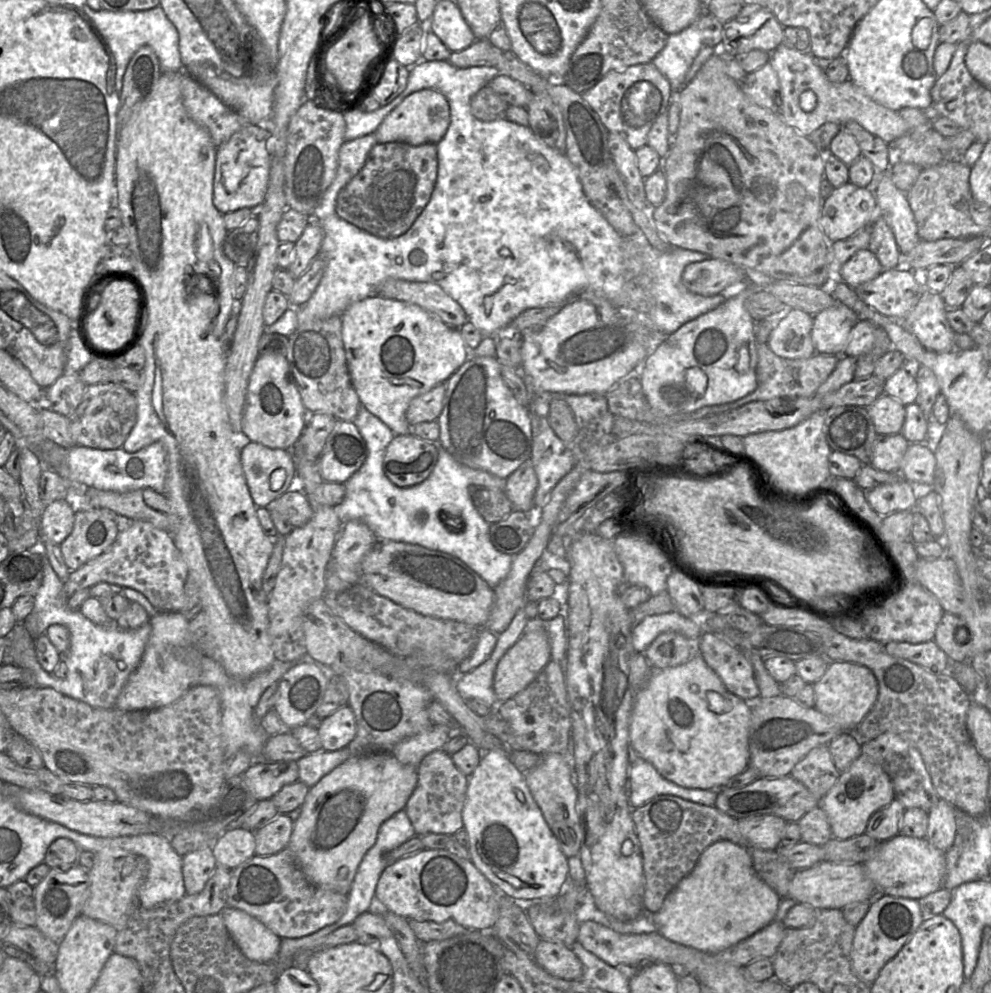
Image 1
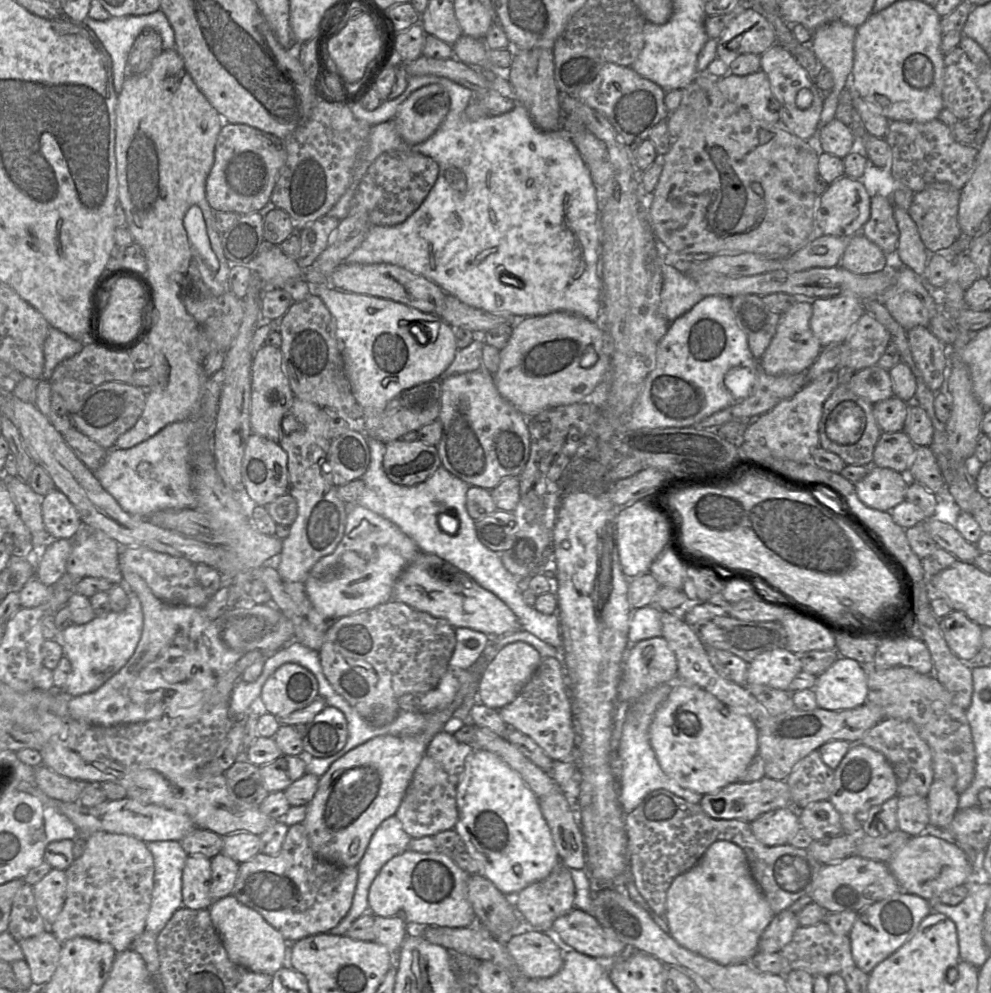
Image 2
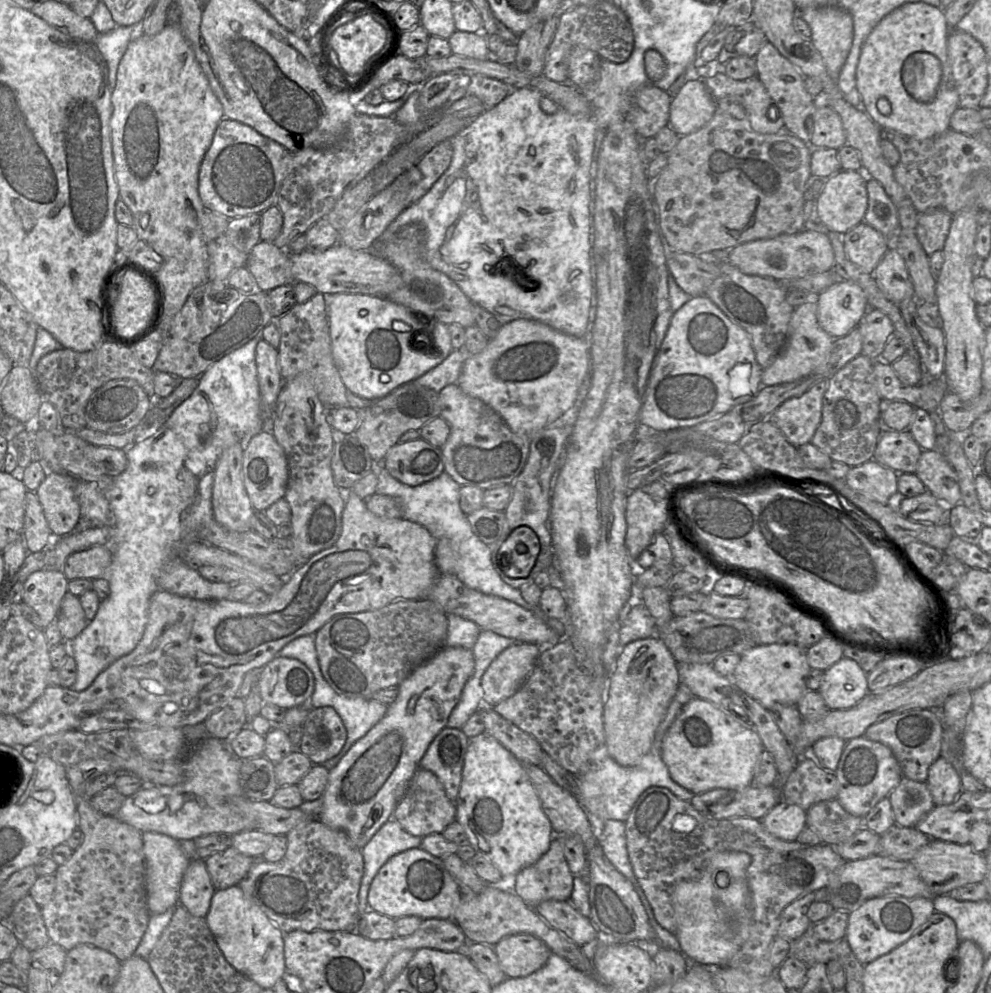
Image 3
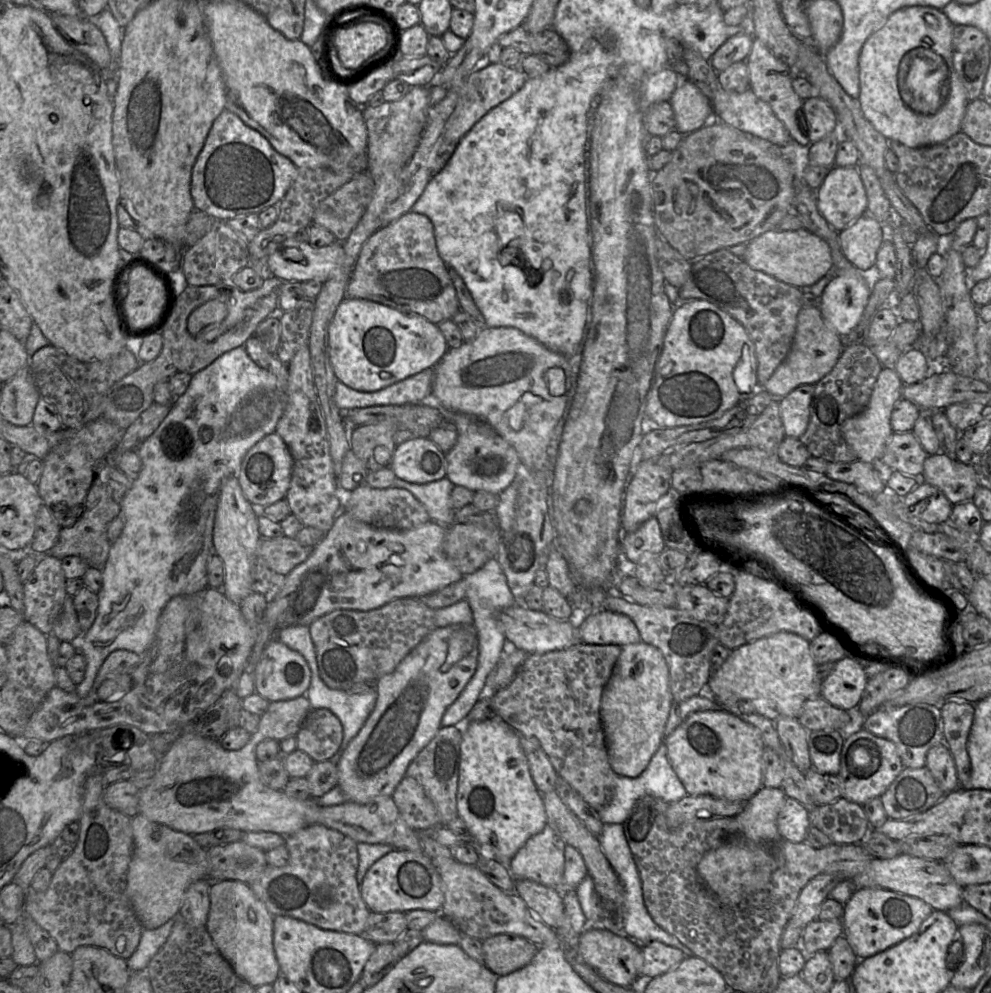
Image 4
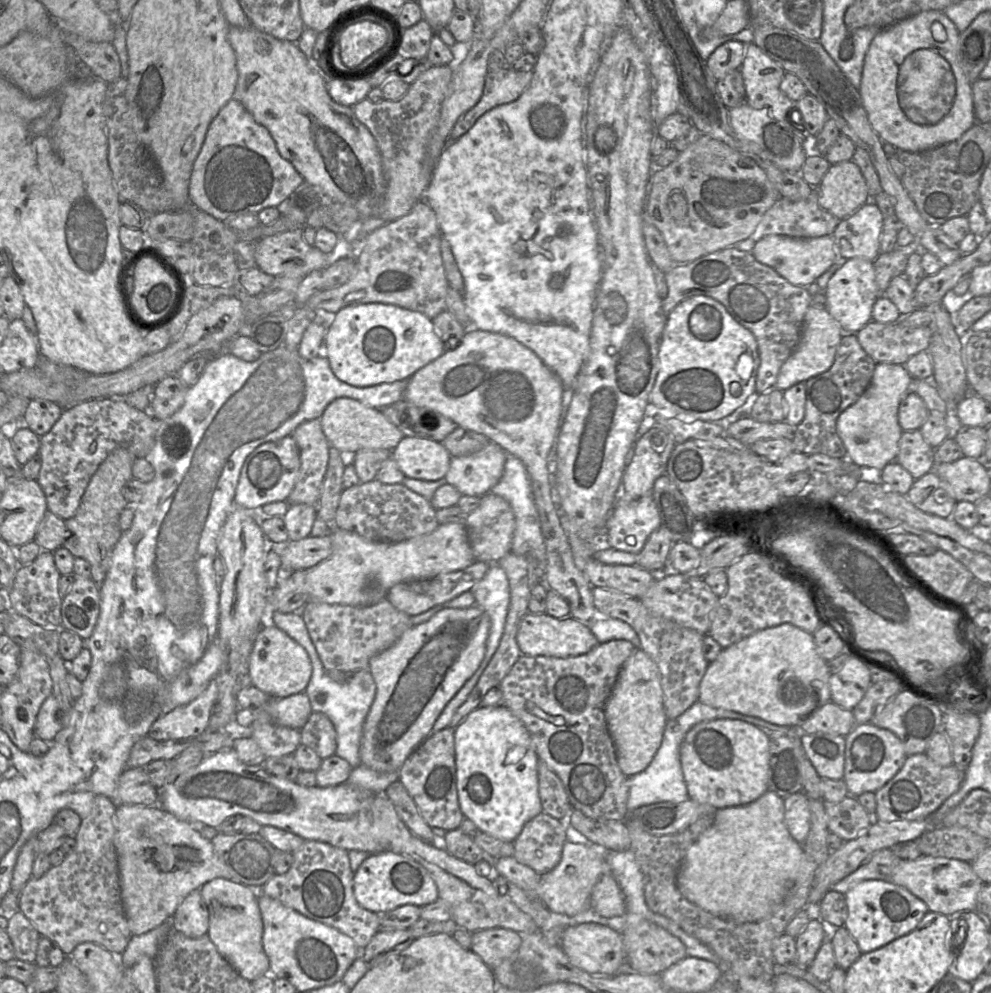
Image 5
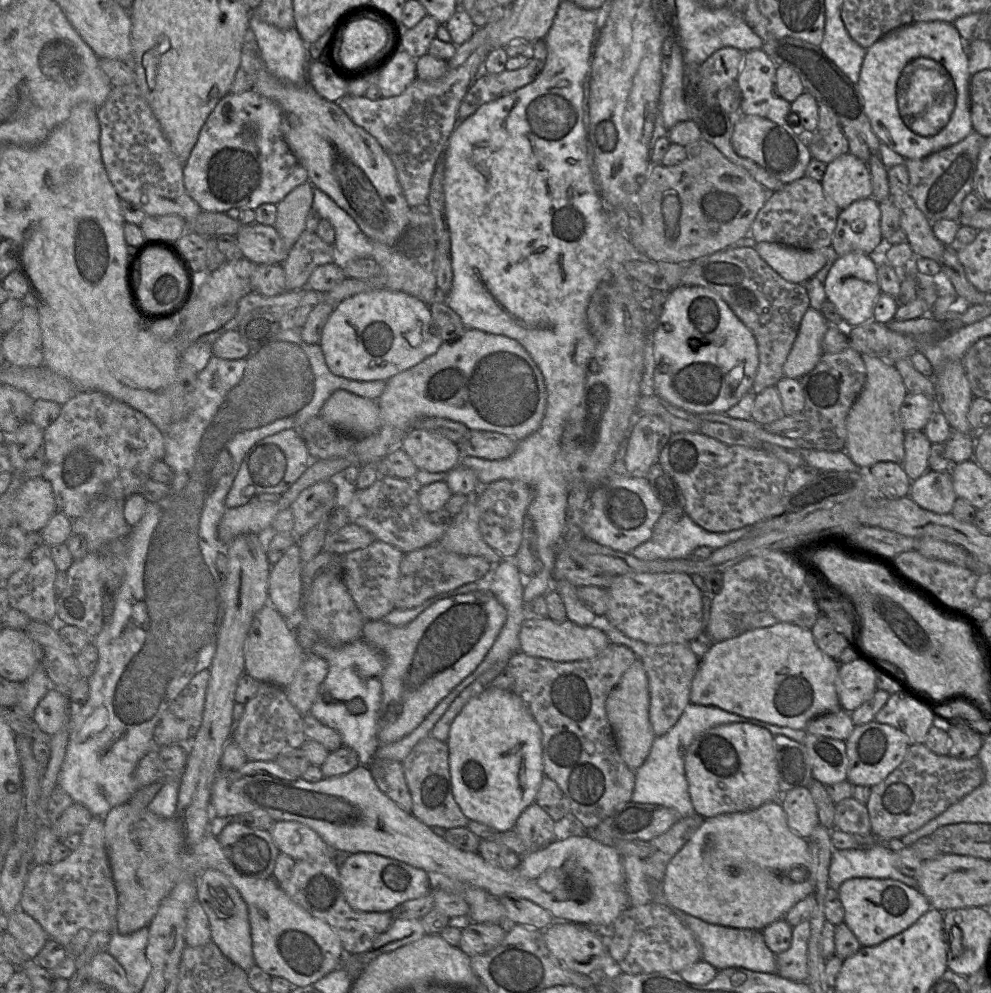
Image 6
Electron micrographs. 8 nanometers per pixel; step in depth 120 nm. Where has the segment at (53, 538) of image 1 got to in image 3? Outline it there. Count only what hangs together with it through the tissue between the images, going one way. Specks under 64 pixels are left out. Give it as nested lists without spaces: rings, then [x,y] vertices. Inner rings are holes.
[[[48,471],[35,491],[53,538],[71,534],[81,519],[80,505],[75,495],[78,481],[68,473]]]

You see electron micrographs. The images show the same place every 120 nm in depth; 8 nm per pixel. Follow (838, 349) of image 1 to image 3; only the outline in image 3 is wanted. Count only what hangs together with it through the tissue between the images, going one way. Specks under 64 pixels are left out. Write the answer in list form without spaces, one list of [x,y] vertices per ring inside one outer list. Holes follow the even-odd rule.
[[[841,279],[822,291],[817,300],[818,323],[834,339],[857,327],[868,310],[863,290]]]

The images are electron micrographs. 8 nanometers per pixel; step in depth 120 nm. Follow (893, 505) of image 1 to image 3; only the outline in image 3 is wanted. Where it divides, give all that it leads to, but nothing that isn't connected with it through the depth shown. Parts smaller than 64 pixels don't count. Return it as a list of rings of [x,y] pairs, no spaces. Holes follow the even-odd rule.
[[[871,459],[850,467],[844,481],[854,491],[881,504],[896,500],[897,475],[895,471]]]

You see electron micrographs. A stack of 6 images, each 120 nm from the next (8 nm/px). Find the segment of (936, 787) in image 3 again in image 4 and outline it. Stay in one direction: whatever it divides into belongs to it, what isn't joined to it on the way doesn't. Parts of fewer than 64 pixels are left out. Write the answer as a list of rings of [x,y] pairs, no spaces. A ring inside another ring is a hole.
[[[944,742],[931,747],[926,754],[925,766],[945,794],[959,787],[954,759]]]

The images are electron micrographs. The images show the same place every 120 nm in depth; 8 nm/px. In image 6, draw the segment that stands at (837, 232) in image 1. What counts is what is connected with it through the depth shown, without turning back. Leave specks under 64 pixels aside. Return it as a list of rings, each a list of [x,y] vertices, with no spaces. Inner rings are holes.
[[[850,152],[826,165],[820,183],[824,193],[839,210],[847,208],[855,201],[872,197],[872,183],[867,163]]]

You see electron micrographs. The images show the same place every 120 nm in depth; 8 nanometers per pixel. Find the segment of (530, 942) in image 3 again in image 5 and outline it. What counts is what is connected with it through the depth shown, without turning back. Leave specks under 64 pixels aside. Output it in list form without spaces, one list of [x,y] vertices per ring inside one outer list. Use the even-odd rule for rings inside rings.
[[[491,928],[472,933],[471,951],[494,969],[515,953],[522,943],[521,935],[510,929]]]

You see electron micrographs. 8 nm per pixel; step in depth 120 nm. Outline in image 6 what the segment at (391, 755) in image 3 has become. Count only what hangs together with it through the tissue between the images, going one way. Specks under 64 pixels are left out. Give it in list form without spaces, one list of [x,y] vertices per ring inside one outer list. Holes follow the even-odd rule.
[[[482,590],[442,598],[404,626],[394,626],[382,620],[367,621],[362,639],[382,652],[385,659],[378,716],[380,745],[393,743],[411,733],[440,701],[472,674],[491,649],[506,619],[505,607],[492,593]]]

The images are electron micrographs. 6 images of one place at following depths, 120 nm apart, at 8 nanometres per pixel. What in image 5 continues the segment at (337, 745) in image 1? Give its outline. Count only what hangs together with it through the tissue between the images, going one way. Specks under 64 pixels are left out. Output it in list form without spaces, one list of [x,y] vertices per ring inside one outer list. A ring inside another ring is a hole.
[[[313,712],[300,729],[301,744],[313,749],[321,759],[336,753],[337,733],[329,717],[322,712]]]

